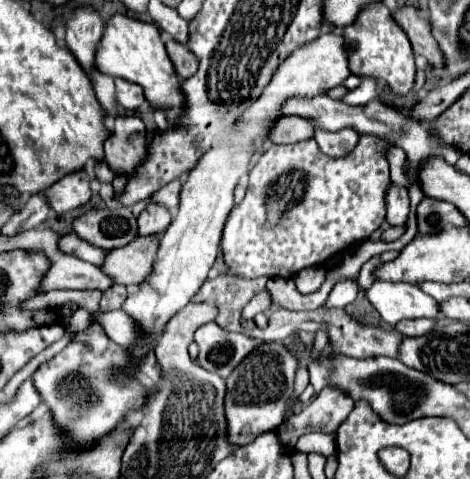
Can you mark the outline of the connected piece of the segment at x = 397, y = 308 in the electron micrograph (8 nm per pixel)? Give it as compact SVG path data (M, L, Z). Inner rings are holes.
M377 279L371 285L371 289L365 291L365 297L389 325L397 325L403 319L417 319L417 317L435 319L439 313L439 305L435 299L419 291L417 285L403 281L393 283Z

